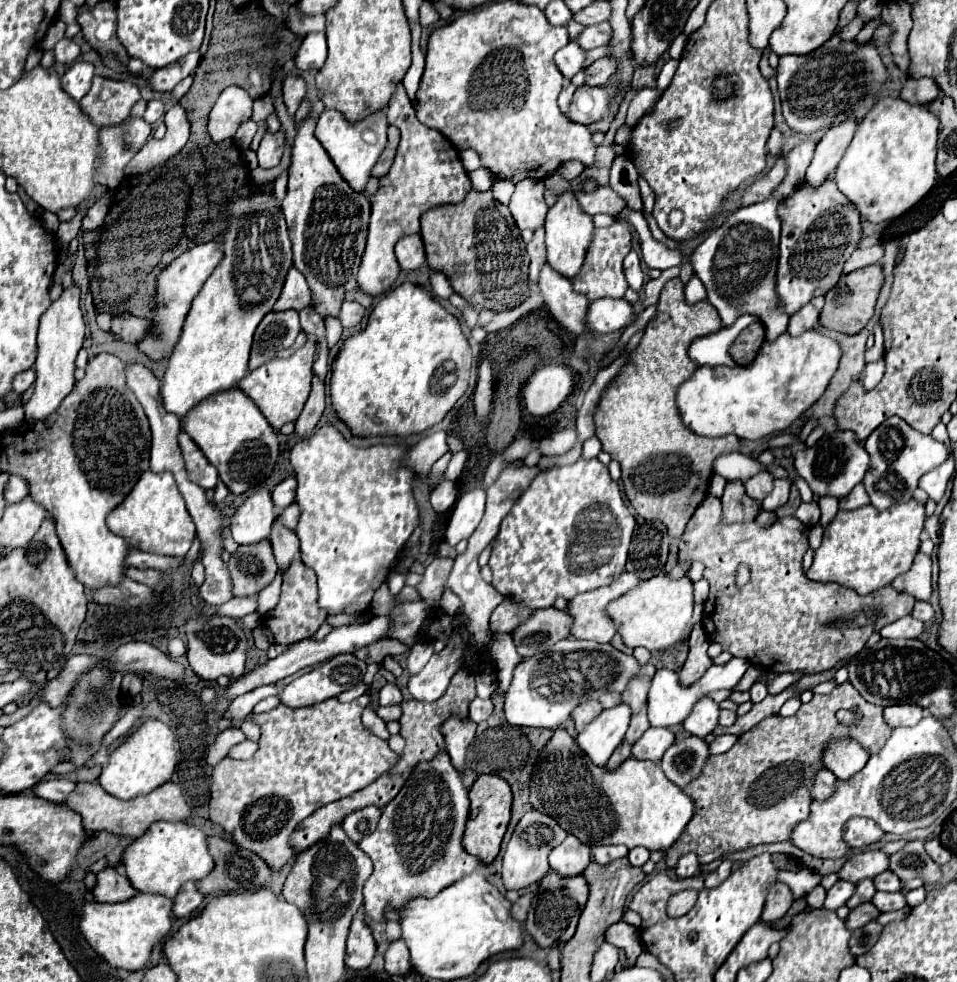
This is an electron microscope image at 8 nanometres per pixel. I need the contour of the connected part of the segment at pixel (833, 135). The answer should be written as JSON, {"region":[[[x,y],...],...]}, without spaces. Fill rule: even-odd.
{"region":[[[849,115],[843,123],[831,127],[823,139],[817,143],[815,157],[807,169],[805,181],[809,181],[813,187],[819,187],[839,165],[845,149],[849,147],[853,135],[857,129],[857,119]]]}

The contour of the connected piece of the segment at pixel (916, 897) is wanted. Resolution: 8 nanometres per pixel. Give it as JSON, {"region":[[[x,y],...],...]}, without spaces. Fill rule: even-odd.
{"region":[[[919,887],[919,889],[911,889],[911,891],[901,889],[901,893],[905,895],[905,901],[907,901],[907,905],[909,905],[909,907],[919,905],[919,903],[925,899],[925,895],[927,895],[927,891],[925,891],[923,887]]]}

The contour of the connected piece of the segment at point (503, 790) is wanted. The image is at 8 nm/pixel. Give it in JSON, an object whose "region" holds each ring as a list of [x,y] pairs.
{"region":[[[483,775],[483,777],[477,777],[473,787],[469,789],[469,801],[471,801],[469,817],[475,817],[475,819],[467,821],[467,827],[463,833],[463,847],[467,853],[475,855],[483,863],[491,863],[499,853],[499,845],[511,817],[511,801],[513,801],[511,787],[501,777]]]}

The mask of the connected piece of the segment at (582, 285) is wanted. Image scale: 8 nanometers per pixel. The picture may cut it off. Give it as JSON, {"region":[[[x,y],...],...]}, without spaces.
{"region":[[[615,221],[611,227],[595,227],[593,239],[587,247],[583,269],[571,279],[571,285],[575,291],[583,293],[589,301],[601,299],[601,297],[613,297],[619,299],[627,291],[627,281],[623,275],[623,259],[631,251],[631,229],[627,221]]]}

